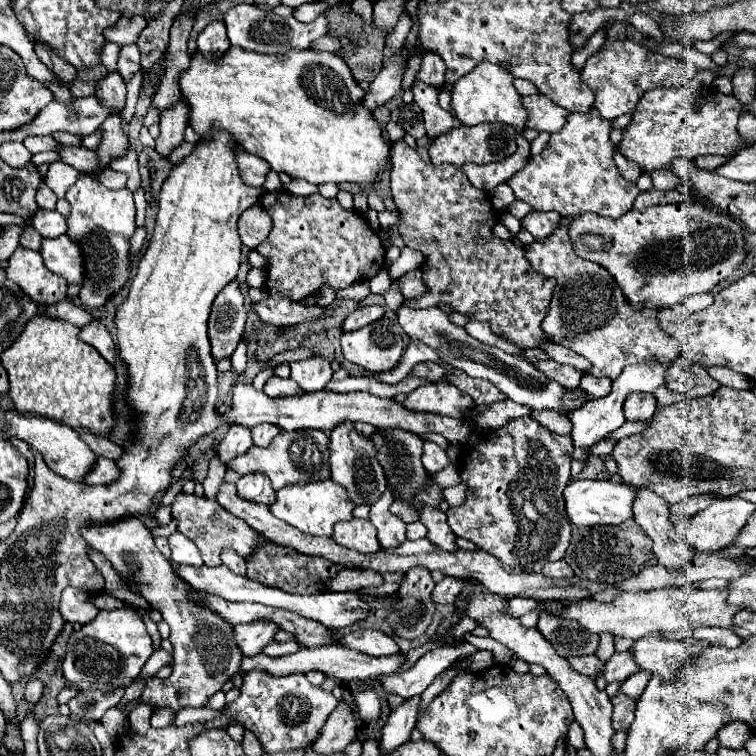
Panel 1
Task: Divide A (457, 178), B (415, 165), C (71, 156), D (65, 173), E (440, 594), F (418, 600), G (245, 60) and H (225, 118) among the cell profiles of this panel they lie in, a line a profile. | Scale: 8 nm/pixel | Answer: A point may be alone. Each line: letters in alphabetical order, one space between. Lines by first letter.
A B
C
D
E
F
G H

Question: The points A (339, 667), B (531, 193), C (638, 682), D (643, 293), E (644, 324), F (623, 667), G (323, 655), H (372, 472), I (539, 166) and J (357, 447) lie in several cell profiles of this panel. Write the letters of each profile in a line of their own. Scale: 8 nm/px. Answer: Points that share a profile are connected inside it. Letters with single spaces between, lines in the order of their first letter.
A G
B I
C
D
E
F
H J

